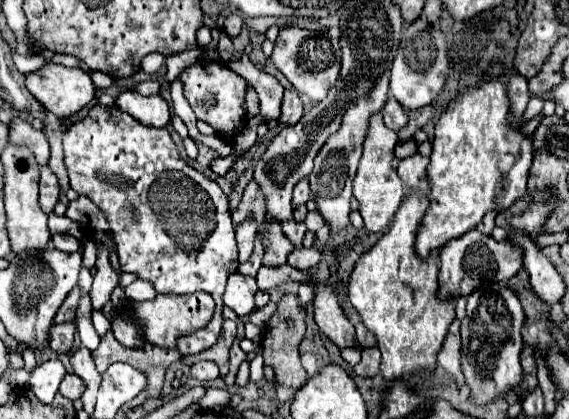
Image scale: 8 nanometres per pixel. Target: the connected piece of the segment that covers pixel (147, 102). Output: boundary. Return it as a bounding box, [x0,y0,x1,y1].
[116,90,170,128]

